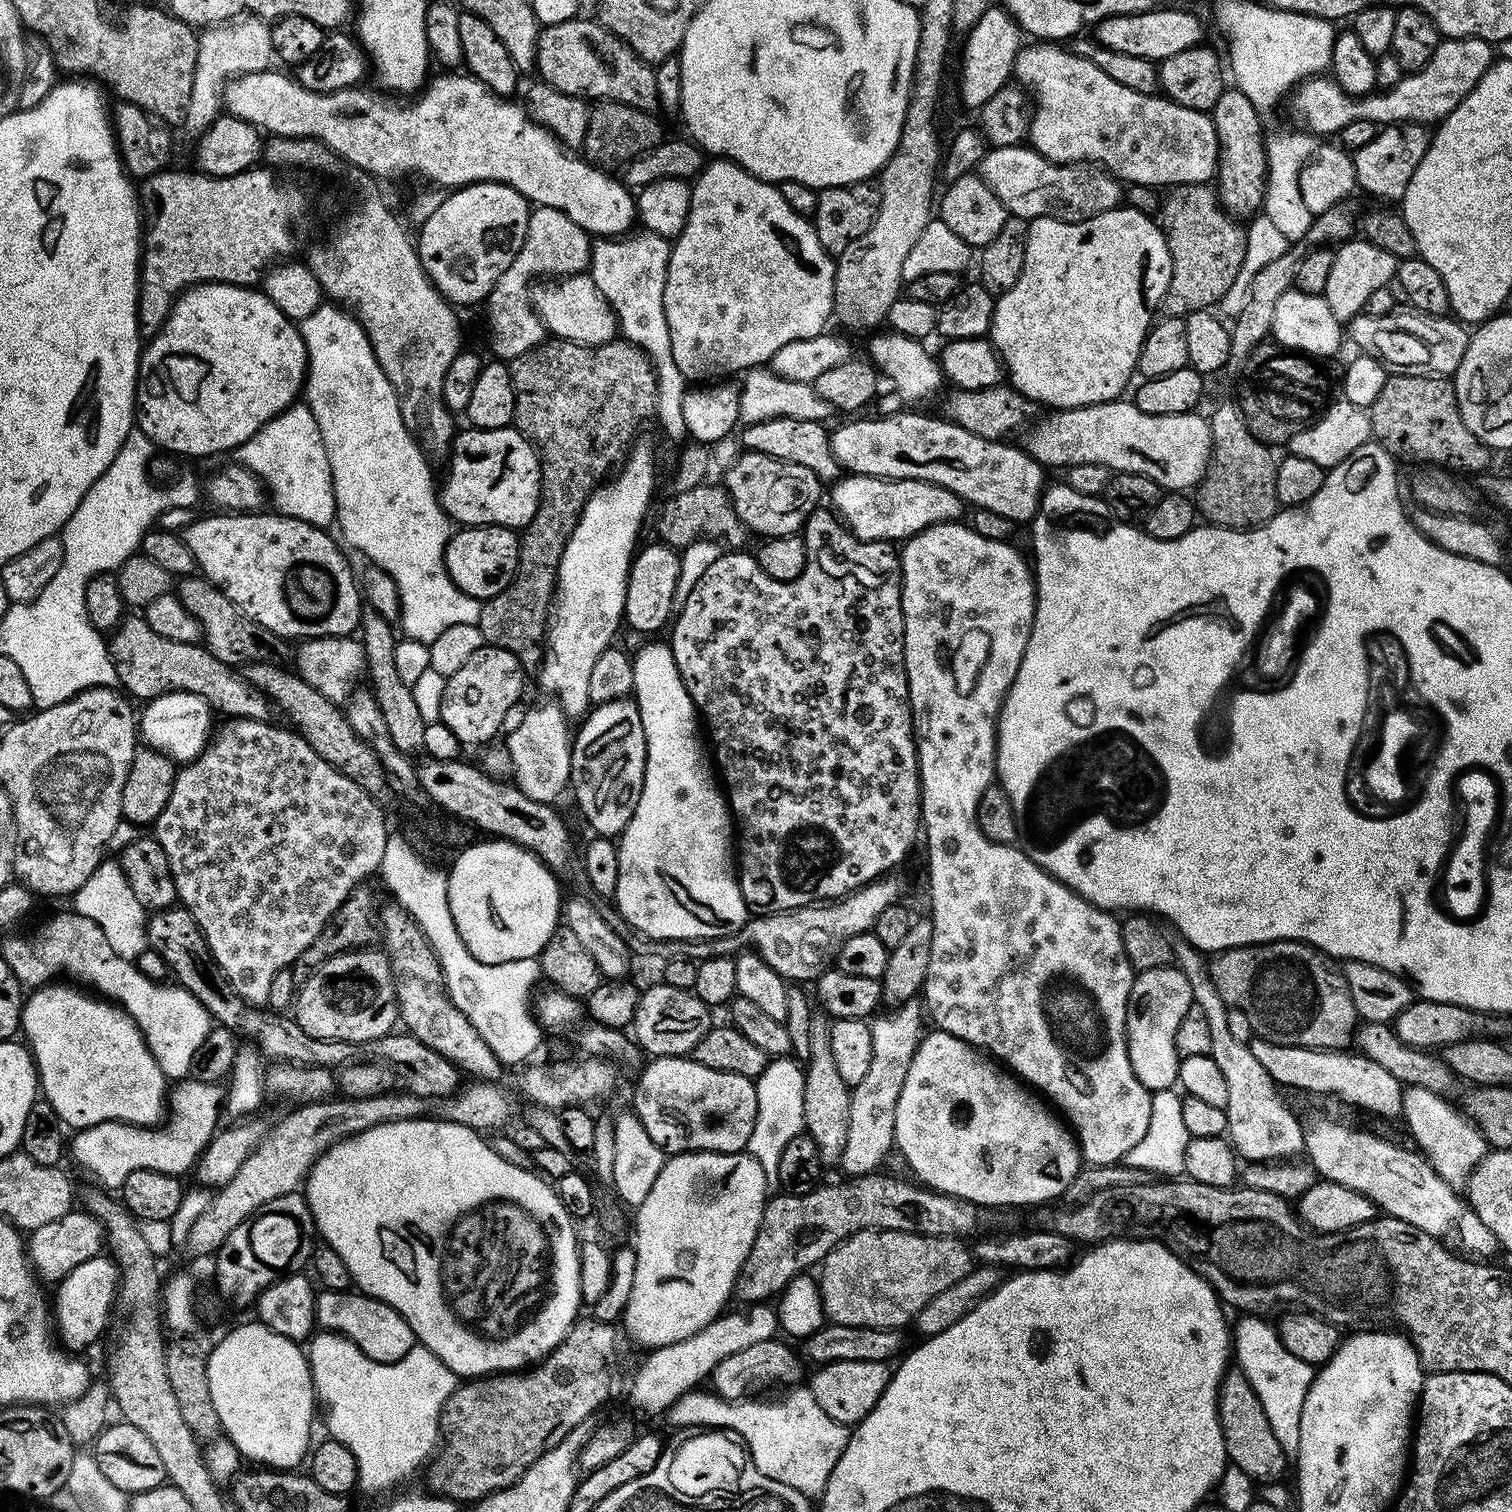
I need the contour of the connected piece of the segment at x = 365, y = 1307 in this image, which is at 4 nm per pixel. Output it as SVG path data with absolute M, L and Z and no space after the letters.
M328 1289L319 1291L315 1302L317 1325L325 1331L339 1332L352 1340L372 1361L379 1364L400 1361L409 1350L410 1339L414 1338L409 1323L402 1318L400 1312L381 1300L361 1292L355 1293L356 1296L352 1295Z

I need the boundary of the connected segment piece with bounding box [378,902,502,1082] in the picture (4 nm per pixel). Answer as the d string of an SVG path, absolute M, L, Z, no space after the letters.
M388 902L388 905L380 908L378 927L382 933L383 951L392 968L398 1016L402 1024L408 1027L405 1029L426 1046L452 1061L461 1073L468 1075L469 1072L472 1075L469 1077L479 1078L484 1082L499 1081L502 1071L500 1059L490 1050L490 1046L486 1046L466 1014L452 1005L448 993L444 991L444 975L438 958L414 918L410 918L410 914L406 914L406 910L399 904Z

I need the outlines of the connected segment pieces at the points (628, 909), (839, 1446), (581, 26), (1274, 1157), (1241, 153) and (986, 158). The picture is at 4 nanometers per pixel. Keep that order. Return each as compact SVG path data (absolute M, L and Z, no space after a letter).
M667 643L642 645L634 652L632 665L634 703L640 709L648 757L638 806L618 837L620 853L614 907L629 929L636 931L637 928L641 937L653 942L716 940L720 936L735 936L748 923L750 909L740 893L737 873L733 865L732 868L728 865L728 847L734 844L734 820L725 793L714 775L709 749L702 739L696 704L682 682Z
M693 1390L668 1407L666 1419L676 1428L688 1428L684 1430L727 1430L739 1437L754 1466L758 1466L758 1470L762 1470L766 1478L774 1478L774 1482L782 1482L809 1498L823 1496L826 1482L848 1445L849 1429L834 1422L834 1418L830 1418L830 1414L826 1414L826 1410L822 1410L822 1406L814 1402L811 1391L808 1390L804 1390L801 1396L788 1396L773 1404L744 1403L748 1402L724 1400L708 1390Z
M577 18L574 20L567 20L566 22L558 22L557 24L550 24L540 29L540 37L536 43L536 66L535 71L540 72L539 79L545 84L554 86L554 90L562 90L562 94L570 94L571 96L578 96L581 98L589 98L588 96L600 96L596 98L603 98L608 102L615 102L618 104L625 104L631 108L637 108L640 112L655 113L660 108L660 95L658 94L658 82L656 81L656 69L653 65L647 64L642 58L638 58L638 54L634 54L634 50L629 48L620 37L615 36L609 28L604 28L595 19Z
M1183 938L1172 940L1172 955L1175 967L1186 974L1192 987L1192 1002L1206 1014L1206 1023L1210 1026L1210 1046L1212 1060L1222 1070L1226 1078L1228 1102L1227 1139L1241 1157L1248 1162L1288 1162L1299 1157L1304 1149L1305 1125L1296 1121L1296 1116L1284 1105L1280 1098L1281 1091L1270 1074L1254 1058L1248 1044L1238 1042L1230 1034L1228 1025L1229 1007L1224 999L1214 990L1214 982L1208 973L1209 961L1205 953L1195 948Z
M1235 86L1225 87L1224 93L1218 98L1218 102L1212 108L1212 121L1216 123L1216 133L1220 143L1220 167L1216 170L1214 187L1220 198L1220 206L1233 218L1240 216L1252 216L1259 213L1264 206L1264 189L1268 178L1268 154L1266 151L1266 136L1260 133L1261 109L1246 98L1239 88Z
M1023 143L1001 148L989 147L980 159L978 175L984 179L986 186L990 186L990 190L994 190L994 194L998 194L1009 216L1017 216L1029 222L1038 219L1039 216L1054 216L1073 224L1114 210L1122 204L1121 181L1117 180L1111 172L1106 172L1103 168L1091 164L1055 164L1042 158L1042 154L1038 154L1033 148Z

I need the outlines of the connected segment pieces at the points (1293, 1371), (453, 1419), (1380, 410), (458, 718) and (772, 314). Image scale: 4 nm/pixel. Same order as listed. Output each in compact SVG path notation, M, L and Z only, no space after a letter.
M1244 1314L1234 1324L1230 1332L1230 1348L1239 1371L1246 1374L1250 1386L1254 1386L1254 1394L1258 1394L1258 1402L1262 1402L1262 1414L1270 1421L1270 1430L1274 1430L1274 1438L1289 1454L1300 1451L1300 1423L1302 1422L1302 1402L1306 1402L1306 1394L1312 1385L1313 1365L1302 1362L1302 1358L1294 1358L1286 1346L1282 1346L1279 1331L1267 1323L1265 1317Z
M580 1318L564 1341L539 1364L519 1372L472 1378L457 1386L440 1412L438 1451L427 1465L428 1484L432 1487L429 1489L453 1502L475 1502L518 1482L518 1478L522 1478L522 1474L526 1474L528 1467L538 1462L546 1450L558 1446L570 1430L585 1423L591 1412L598 1411L611 1398L612 1387L616 1384L616 1359L620 1356L619 1335L616 1324Z
M1389 375L1378 398L1374 398L1368 417L1372 423L1372 440L1401 461L1417 460L1417 465L1435 466L1453 474L1489 471L1493 449L1487 448L1466 426L1458 406L1456 385L1451 379Z
M485 646L479 648L458 674L444 681L439 721L450 728L460 739L461 745L484 744L501 735L502 718L510 706L521 703L526 669L510 650Z
M723 158L713 159L705 163L703 171L695 177L690 198L690 214L686 218L686 226L675 237L669 254L669 270L666 274L665 314L669 323L670 346L673 347L674 362L688 382L704 382L709 378L728 378L731 372L743 374L753 368L767 365L772 356L786 342L798 342L802 338L814 338L825 331L828 316L833 315L834 278L836 277L836 260L825 250L822 242L818 242L813 221L807 216L794 214L790 206L786 206L786 198L782 198L779 187L775 183L760 180L750 175L740 164Z

